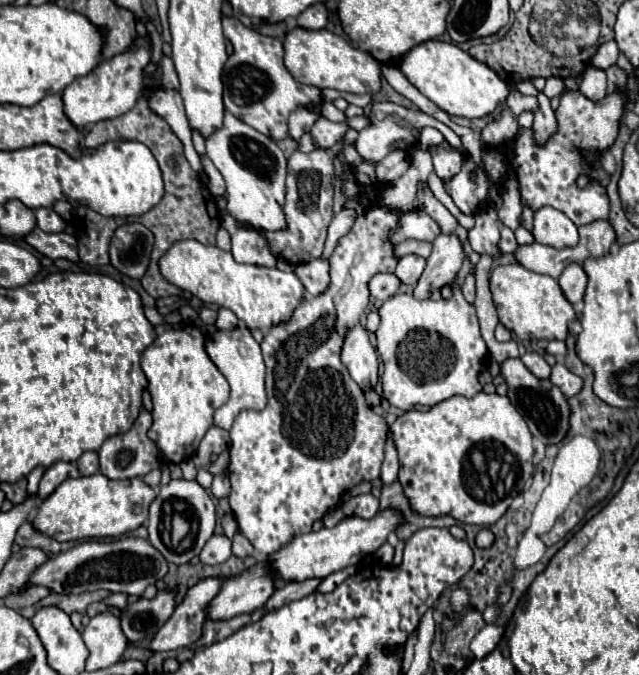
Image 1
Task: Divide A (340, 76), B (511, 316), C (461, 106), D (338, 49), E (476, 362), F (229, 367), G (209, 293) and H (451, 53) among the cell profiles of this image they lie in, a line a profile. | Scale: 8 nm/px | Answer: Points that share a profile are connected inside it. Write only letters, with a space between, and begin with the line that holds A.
A D
B
C H
E
F
G

